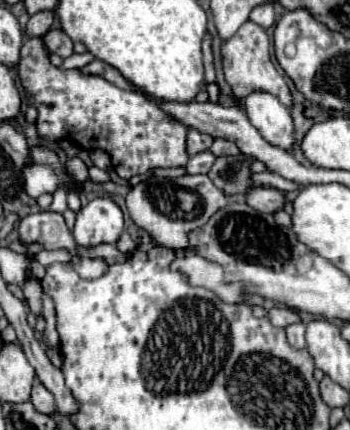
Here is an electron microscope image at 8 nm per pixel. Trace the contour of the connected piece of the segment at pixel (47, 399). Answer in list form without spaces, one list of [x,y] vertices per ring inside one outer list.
[[[36,384],[32,388],[32,398],[30,402],[34,404],[34,408],[42,414],[54,414],[56,412],[56,402],[54,402],[54,396],[42,386],[42,384]]]

